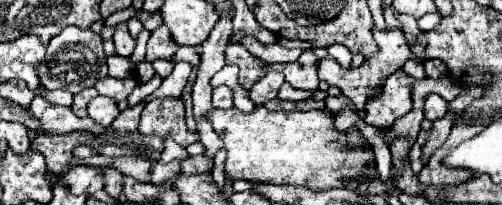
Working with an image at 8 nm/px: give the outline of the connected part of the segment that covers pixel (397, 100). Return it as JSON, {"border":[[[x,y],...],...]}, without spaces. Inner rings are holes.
{"border":[[[403,70],[393,72],[385,84],[369,96],[369,104],[365,106],[365,122],[381,130],[391,128],[397,118],[403,118],[411,110],[411,88],[413,78],[409,78]]]}

